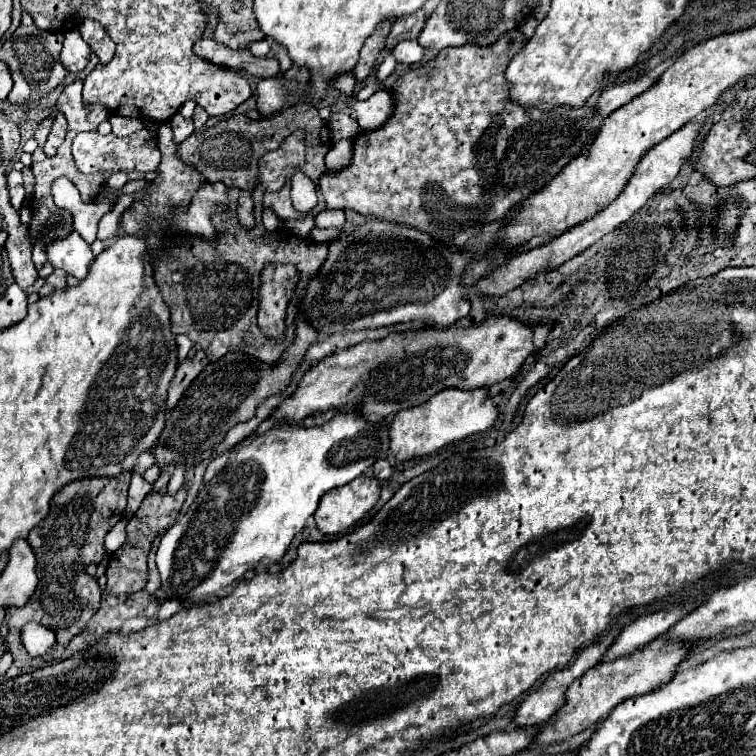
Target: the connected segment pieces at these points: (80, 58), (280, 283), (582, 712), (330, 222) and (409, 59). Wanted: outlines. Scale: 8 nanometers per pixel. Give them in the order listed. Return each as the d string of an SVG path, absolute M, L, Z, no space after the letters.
M69 30L63 34L63 52L61 62L69 72L81 72L89 62L89 46L81 38L79 30Z
M267 264L261 272L257 326L277 342L285 338L285 312L297 282L299 270L293 264Z
M657 636L643 648L637 648L635 652L615 658L611 662L597 664L589 668L583 676L579 676L567 690L567 702L565 706L543 726L539 736L535 738L537 744L551 744L551 742L563 742L591 726L595 726L599 720L603 720L619 702L647 694L655 690L657 686L669 682L673 674L677 672L677 666L687 658L689 650L687 646L671 646L671 642L663 642L663 636Z
M325 210L317 216L317 228L331 228L331 226L343 226L345 224L345 212L343 210Z
M403 40L393 48L393 56L399 64L417 64L423 58L423 46L419 46L417 40Z

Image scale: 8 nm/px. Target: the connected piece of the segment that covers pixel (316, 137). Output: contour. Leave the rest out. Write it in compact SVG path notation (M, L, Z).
M297 102L285 108L281 114L273 114L271 118L251 120L245 114L235 114L211 128L193 132L181 146L179 156L185 164L199 170L209 182L223 182L227 186L255 186L255 172L257 172L257 160L249 158L261 158L271 148L279 148L285 136L289 136L293 130L305 130L311 132L311 158L307 168L307 176L317 184L323 174L323 158L329 150L329 128L327 122L319 116L319 110L313 104Z

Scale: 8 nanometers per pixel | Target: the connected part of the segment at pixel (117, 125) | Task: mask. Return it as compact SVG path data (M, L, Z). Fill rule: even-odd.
M111 114L109 122L113 126L115 136L129 136L143 128L143 122L139 118L127 118L127 116L117 116L117 114Z

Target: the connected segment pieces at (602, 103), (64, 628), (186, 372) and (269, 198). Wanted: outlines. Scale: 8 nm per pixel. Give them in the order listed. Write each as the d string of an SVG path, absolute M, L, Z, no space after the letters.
M641 76L641 78L635 78L627 84L623 82L623 84L615 84L611 88L605 88L601 92L601 96L597 98L597 114L609 116L615 108L625 106L627 102L631 102L635 96L639 96L641 92L645 92L653 84L655 84L655 80L651 80L649 76Z
M127 472L127 482L121 482L117 476L111 478L83 478L67 484L51 498L49 516L31 530L27 542L31 544L37 556L37 576L39 586L35 594L29 598L27 606L7 610L7 650L15 658L15 666L25 668L39 668L53 660L53 656L45 658L31 658L25 648L21 646L19 632L25 622L39 622L55 630L57 642L55 652L63 650L73 636L83 632L89 618L99 610L101 602L101 588L97 578L85 574L85 568L93 562L101 562L105 554L105 534L123 518L127 506L127 490L129 490L131 474Z
M199 350L193 358L187 358L179 364L175 378L171 380L169 386L169 398L167 398L167 410L173 410L173 406L179 402L179 398L183 396L183 392L187 390L187 386L195 380L195 376L201 372L201 368L205 368L207 364L207 356Z
M283 186L279 192L265 194L263 206L265 206L265 208L273 208L273 210L275 210L275 214L277 214L281 220L289 220L289 218L297 220L297 218L303 218L303 214L299 214L299 212L291 206L289 186Z

